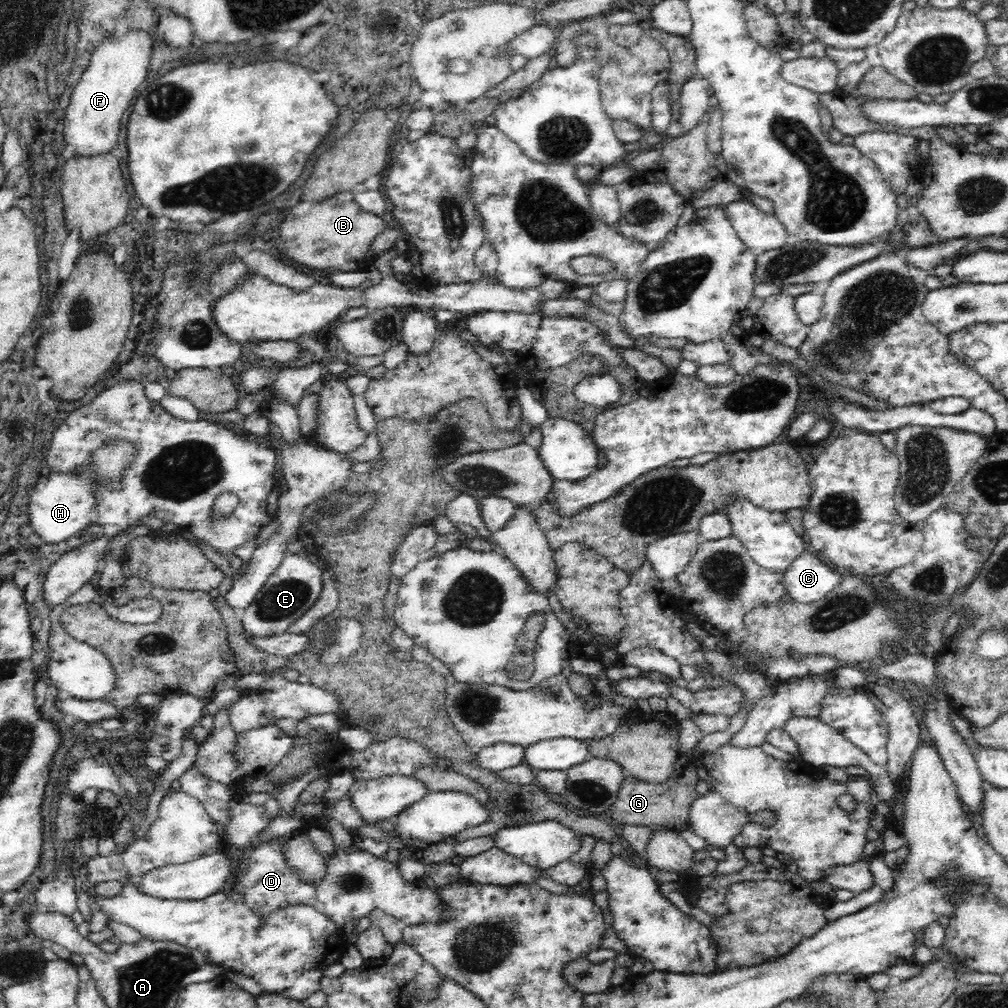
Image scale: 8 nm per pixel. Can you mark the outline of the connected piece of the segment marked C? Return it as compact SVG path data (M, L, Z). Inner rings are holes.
M805 551L788 565L784 583L791 600L812 602L826 596L841 578L842 574L822 562L820 556Z

